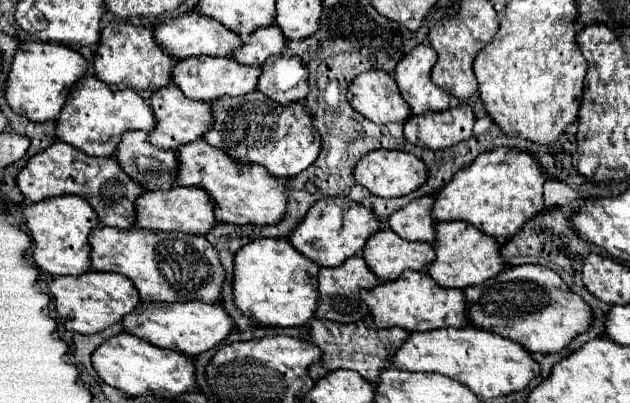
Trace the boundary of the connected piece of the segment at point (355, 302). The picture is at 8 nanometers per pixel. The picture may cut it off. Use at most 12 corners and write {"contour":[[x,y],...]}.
{"contour":[[361,256],[321,268],[317,318],[351,324],[371,314],[359,292],[379,278]]}

